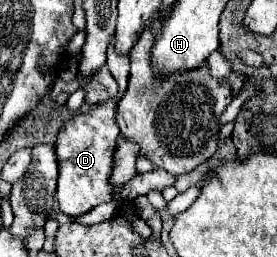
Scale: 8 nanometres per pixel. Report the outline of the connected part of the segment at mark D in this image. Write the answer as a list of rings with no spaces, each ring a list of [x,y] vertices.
[[[113,40],[109,42],[109,52],[107,52],[107,66],[113,74],[113,78],[119,84],[119,92],[113,100],[101,102],[95,108],[89,108],[87,112],[73,114],[71,120],[67,120],[57,134],[55,142],[55,152],[59,160],[59,178],[57,178],[57,202],[63,214],[75,218],[83,212],[89,212],[91,208],[111,202],[111,192],[119,190],[113,188],[107,180],[113,172],[113,152],[117,148],[117,138],[119,138],[119,128],[115,124],[115,108],[121,96],[127,90],[127,80],[129,80],[129,56],[117,56],[117,50],[113,48]]]

